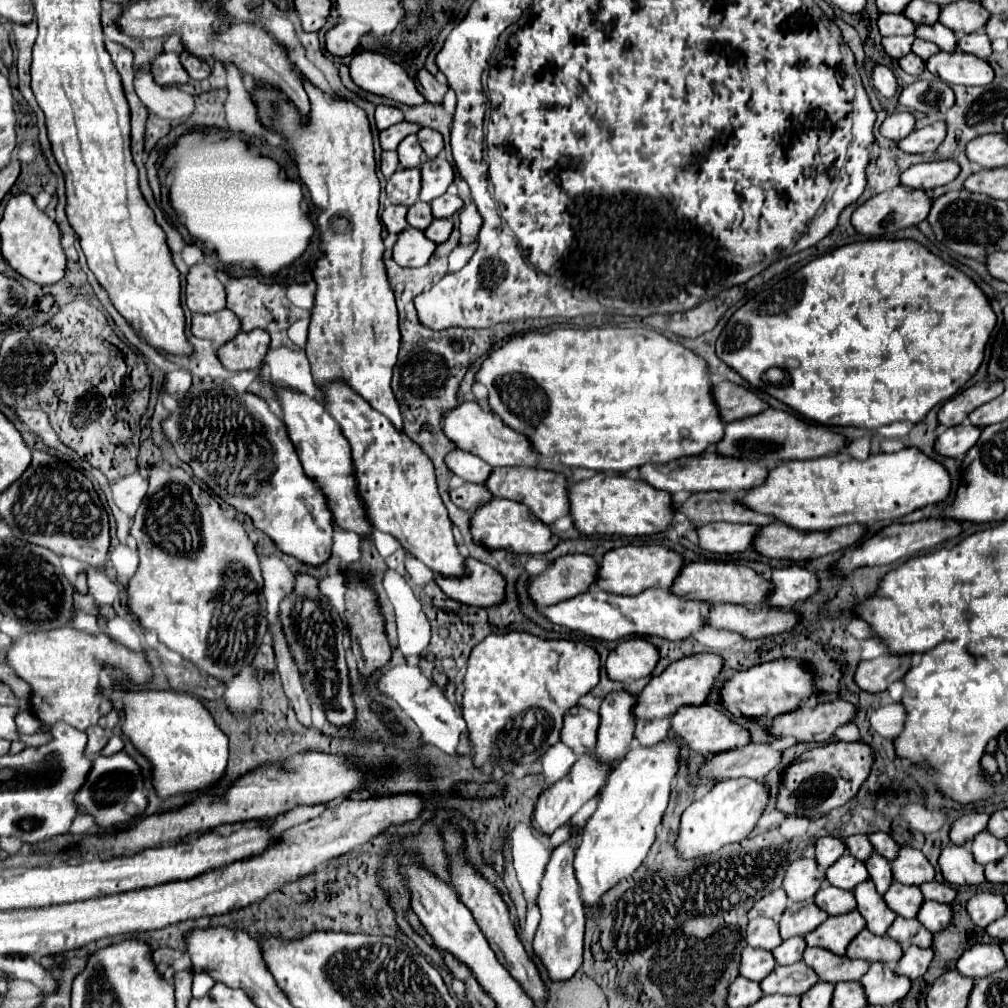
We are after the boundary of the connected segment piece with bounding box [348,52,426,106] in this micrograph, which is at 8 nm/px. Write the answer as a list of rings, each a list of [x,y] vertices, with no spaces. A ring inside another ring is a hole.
[[[358,52],[354,54],[348,68],[352,82],[370,94],[384,96],[408,106],[426,102],[426,98],[416,90],[416,84],[406,74],[406,70],[384,54]]]

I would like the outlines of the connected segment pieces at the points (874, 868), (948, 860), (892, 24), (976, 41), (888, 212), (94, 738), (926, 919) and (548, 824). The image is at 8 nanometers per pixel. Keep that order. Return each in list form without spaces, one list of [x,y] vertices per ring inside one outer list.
[[[872,854],[866,862],[866,870],[870,874],[870,880],[876,886],[878,894],[884,894],[890,884],[892,884],[892,870],[890,870],[890,862],[884,860],[880,854]]]
[[[946,846],[938,858],[944,880],[952,886],[978,886],[984,882],[984,868],[972,860],[972,852],[962,846]]]
[[[880,14],[876,24],[882,36],[908,36],[900,32],[914,32],[914,24],[904,14]]]
[[[972,32],[972,34],[960,36],[958,50],[972,54],[972,56],[978,56],[978,58],[986,58],[988,54],[992,54],[990,40],[988,40],[988,36],[984,36],[984,32]]]
[[[896,186],[892,190],[872,196],[862,206],[858,206],[852,214],[852,226],[858,234],[862,234],[866,238],[888,238],[890,234],[896,234],[902,228],[918,226],[922,220],[926,220],[930,206],[932,206],[932,200],[928,194],[914,190],[914,188]]]
[[[100,726],[88,728],[86,734],[88,734],[88,744],[86,744],[86,752],[84,752],[84,754],[86,754],[90,760],[94,760],[94,758],[100,754],[100,750],[106,746],[108,734],[106,734]]]
[[[924,902],[916,914],[920,924],[930,932],[944,930],[952,920],[952,908],[948,904],[936,904],[936,902]]]
[[[588,754],[580,756],[578,762],[570,768],[570,772],[568,772],[562,780],[558,780],[552,788],[548,788],[548,790],[538,798],[536,812],[534,812],[534,824],[536,824],[536,820],[538,820],[538,826],[540,826],[542,834],[546,834],[546,836],[554,834],[556,828],[568,824],[570,818],[572,818],[590,798],[594,798],[594,796],[600,792],[600,788],[604,786],[604,780],[606,780],[604,772],[600,772],[600,768],[596,768],[596,764],[592,764],[592,760],[588,760]]]

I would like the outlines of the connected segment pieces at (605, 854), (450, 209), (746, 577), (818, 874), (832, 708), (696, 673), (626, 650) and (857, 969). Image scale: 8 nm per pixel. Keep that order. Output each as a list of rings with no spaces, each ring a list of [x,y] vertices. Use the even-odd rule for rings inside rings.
[[[676,736],[656,746],[632,748],[620,762],[620,768],[608,776],[600,804],[582,828],[582,840],[574,858],[576,880],[582,888],[582,902],[588,918],[602,912],[602,896],[620,880],[630,878],[644,862],[668,804],[672,780],[678,770],[678,748]]]
[[[448,192],[444,196],[432,200],[434,218],[452,218],[460,208],[462,208],[462,198],[460,196],[452,196]]]
[[[688,562],[682,566],[670,592],[688,600],[700,600],[708,604],[764,604],[764,598],[772,590],[772,584],[746,566],[718,564],[718,562]]]
[[[802,858],[786,868],[782,886],[792,902],[802,902],[806,898],[812,898],[824,882],[826,876],[820,868],[816,868],[816,860]]]
[[[844,700],[816,704],[812,708],[798,708],[776,716],[768,724],[774,738],[792,736],[796,742],[826,742],[834,730],[846,724],[856,714],[856,708]]]
[[[716,654],[688,656],[688,658],[682,658],[674,664],[670,664],[660,676],[652,678],[646,684],[646,688],[638,694],[636,706],[632,710],[634,718],[650,722],[650,720],[656,720],[656,718],[672,716],[682,706],[700,706],[706,700],[706,696],[708,696],[708,692],[714,684],[714,678],[718,676],[720,668],[722,668],[722,658],[716,656]]]
[[[630,638],[610,650],[606,660],[606,674],[614,682],[628,682],[646,678],[658,664],[660,654],[654,644],[642,638]]]
[[[806,948],[804,962],[818,974],[822,982],[830,984],[860,980],[860,976],[864,976],[868,970],[868,962],[848,960],[846,956],[836,956],[824,948]]]

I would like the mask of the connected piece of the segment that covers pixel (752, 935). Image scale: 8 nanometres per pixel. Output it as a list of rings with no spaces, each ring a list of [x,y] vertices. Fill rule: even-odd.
[[[756,918],[748,922],[746,942],[748,946],[762,948],[762,950],[772,950],[778,944],[782,944],[780,932],[776,932],[776,922],[768,918]]]

